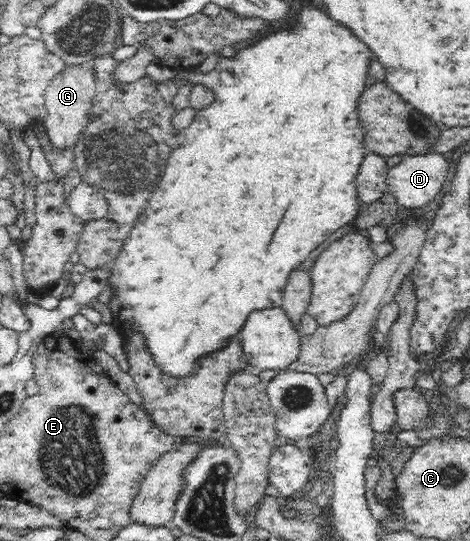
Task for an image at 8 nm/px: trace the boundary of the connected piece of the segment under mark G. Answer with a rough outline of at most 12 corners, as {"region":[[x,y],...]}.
{"region":[[67,64],[46,84],[42,124],[73,149],[96,95],[95,66]]}

